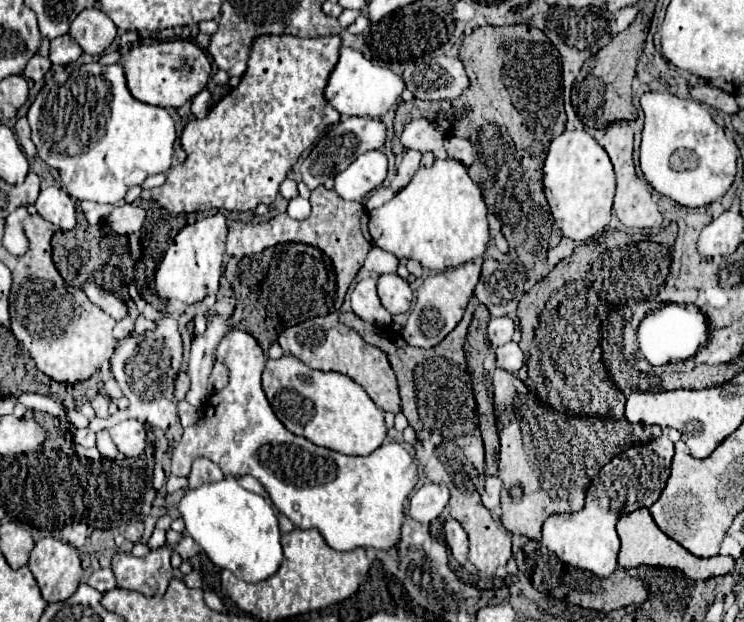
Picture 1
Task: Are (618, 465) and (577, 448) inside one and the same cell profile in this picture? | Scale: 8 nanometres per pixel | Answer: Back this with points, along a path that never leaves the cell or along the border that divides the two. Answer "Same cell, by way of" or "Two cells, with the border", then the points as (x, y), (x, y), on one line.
Two cells, with the border (582, 509), (586, 502), (587, 488), (590, 486), (591, 480), (597, 476), (599, 470), (613, 456), (617, 456), (623, 450), (634, 446)

